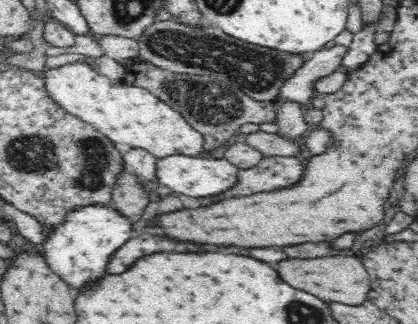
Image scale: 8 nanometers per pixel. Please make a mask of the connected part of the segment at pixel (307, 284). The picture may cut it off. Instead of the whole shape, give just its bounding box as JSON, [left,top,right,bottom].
[278,257,372,307]

